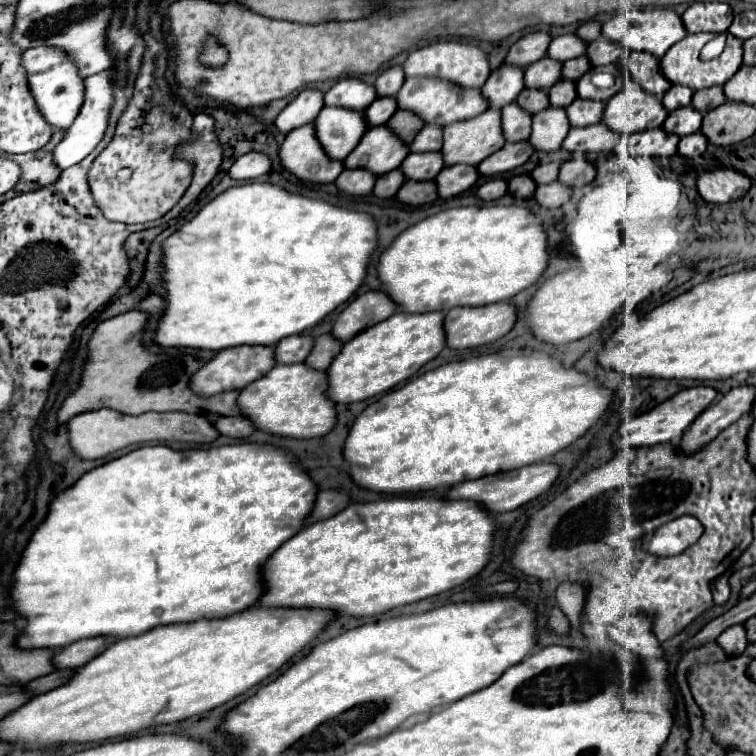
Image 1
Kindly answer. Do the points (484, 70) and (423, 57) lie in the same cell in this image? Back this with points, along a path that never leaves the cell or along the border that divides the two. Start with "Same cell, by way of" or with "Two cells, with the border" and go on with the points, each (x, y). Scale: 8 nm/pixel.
Same cell, by way of (461, 50), (442, 55), (432, 59)

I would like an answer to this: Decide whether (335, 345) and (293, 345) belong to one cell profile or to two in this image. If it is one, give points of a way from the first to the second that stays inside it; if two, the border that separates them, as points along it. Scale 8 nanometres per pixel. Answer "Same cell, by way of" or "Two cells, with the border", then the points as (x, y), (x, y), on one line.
Two cells, with the border (305, 362), (307, 361), (308, 356), (310, 356), (310, 354), (313, 352), (315, 338)

